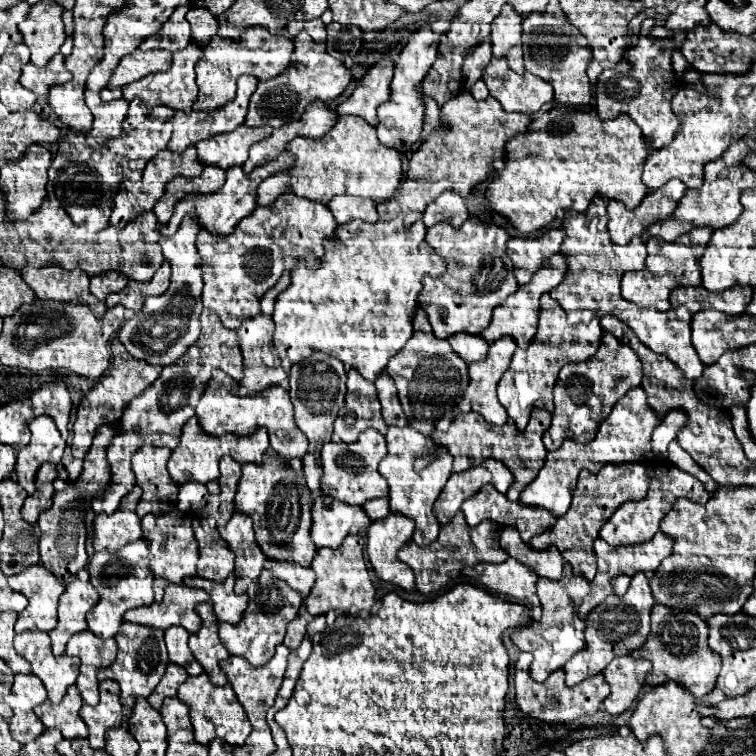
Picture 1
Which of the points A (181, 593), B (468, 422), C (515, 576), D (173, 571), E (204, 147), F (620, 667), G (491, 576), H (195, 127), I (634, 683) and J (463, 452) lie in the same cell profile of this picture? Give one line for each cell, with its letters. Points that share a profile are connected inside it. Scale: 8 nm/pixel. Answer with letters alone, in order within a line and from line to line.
A
B J
C G
D
E
F I
H

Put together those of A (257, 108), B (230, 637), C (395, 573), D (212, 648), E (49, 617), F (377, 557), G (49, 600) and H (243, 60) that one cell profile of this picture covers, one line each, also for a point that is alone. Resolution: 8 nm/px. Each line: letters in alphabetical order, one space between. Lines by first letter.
A
B
C F
D
E G
H

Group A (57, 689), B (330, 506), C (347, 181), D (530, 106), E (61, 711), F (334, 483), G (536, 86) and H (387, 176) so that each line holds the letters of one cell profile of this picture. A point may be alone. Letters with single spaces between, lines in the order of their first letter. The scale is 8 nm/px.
A
B
C H
D G
E
F

